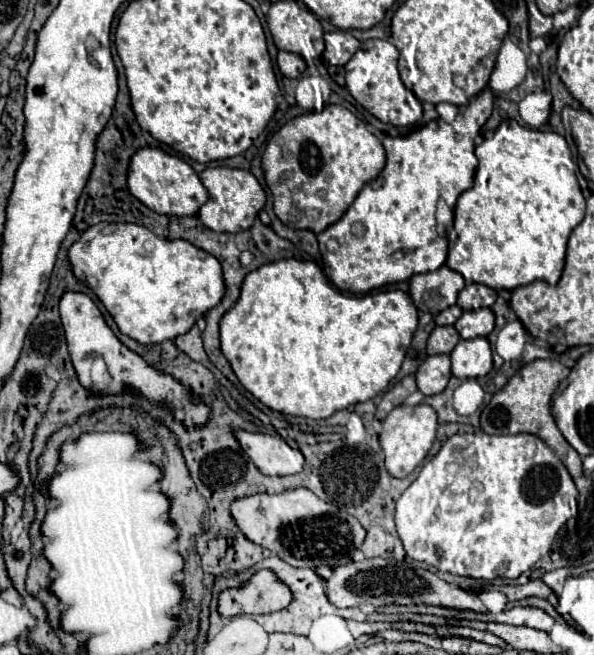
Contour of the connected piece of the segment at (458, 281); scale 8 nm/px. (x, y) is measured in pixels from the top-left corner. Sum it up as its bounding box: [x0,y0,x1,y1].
[409,265,465,315]

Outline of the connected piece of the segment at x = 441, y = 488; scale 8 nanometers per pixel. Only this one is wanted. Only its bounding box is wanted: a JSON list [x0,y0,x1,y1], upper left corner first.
[395,433,578,579]

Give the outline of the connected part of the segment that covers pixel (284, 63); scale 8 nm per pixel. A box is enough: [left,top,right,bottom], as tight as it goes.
[277,51,307,77]

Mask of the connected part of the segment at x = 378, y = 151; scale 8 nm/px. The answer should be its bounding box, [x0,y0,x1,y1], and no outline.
[261,104,385,233]

